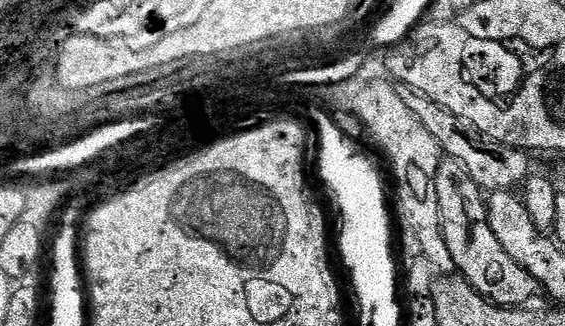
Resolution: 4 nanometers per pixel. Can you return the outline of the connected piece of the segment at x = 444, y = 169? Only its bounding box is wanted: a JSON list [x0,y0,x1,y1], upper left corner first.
[436,158,544,309]

